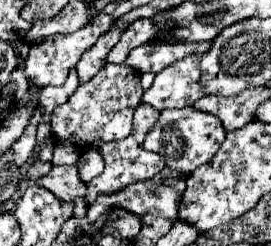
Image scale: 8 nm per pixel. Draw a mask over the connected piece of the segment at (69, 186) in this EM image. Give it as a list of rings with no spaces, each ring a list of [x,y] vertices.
[[[62,165],[62,167],[52,167],[48,175],[36,181],[40,187],[46,187],[52,191],[58,199],[66,203],[74,203],[74,217],[84,217],[88,209],[86,201],[86,185],[80,183],[76,165]]]

